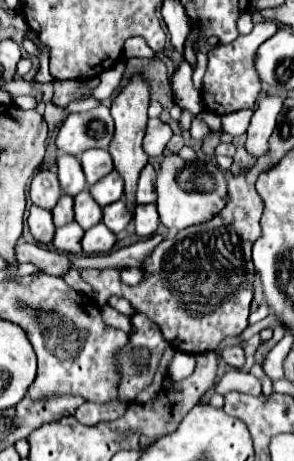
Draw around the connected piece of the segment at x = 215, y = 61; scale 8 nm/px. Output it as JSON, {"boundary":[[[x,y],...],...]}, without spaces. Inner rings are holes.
{"boundary":[[[264,19],[254,25],[254,29],[248,35],[240,35],[228,45],[216,45],[208,51],[208,69],[204,75],[202,85],[202,97],[204,97],[204,109],[210,113],[226,115],[238,109],[254,107],[256,97],[260,93],[260,79],[256,73],[256,49],[270,39],[278,31],[278,25],[272,19]]]}

